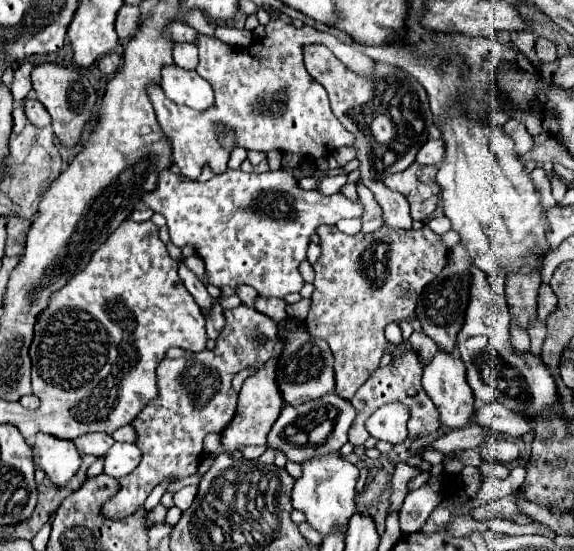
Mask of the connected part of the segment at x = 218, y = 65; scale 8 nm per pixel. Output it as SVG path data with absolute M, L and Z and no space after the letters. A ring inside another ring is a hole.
M271 20L265 30L265 46L261 38L239 52L221 40L199 36L197 72L215 90L215 106L207 112L193 112L187 106L171 104L161 88L149 88L157 120L173 144L175 164L187 178L197 180L205 166L209 166L213 174L223 174L227 170L229 150L219 144L219 126L235 134L235 146L239 148L297 152L305 160L317 160L335 148L353 144L353 134L347 132L331 112L325 88L305 70L303 48L307 44L331 44L331 52L341 56L341 62L359 74L371 74L373 60L359 48L347 46L333 34L319 32L313 26L295 28L283 20ZM271 46L277 48L275 56L269 54Z

